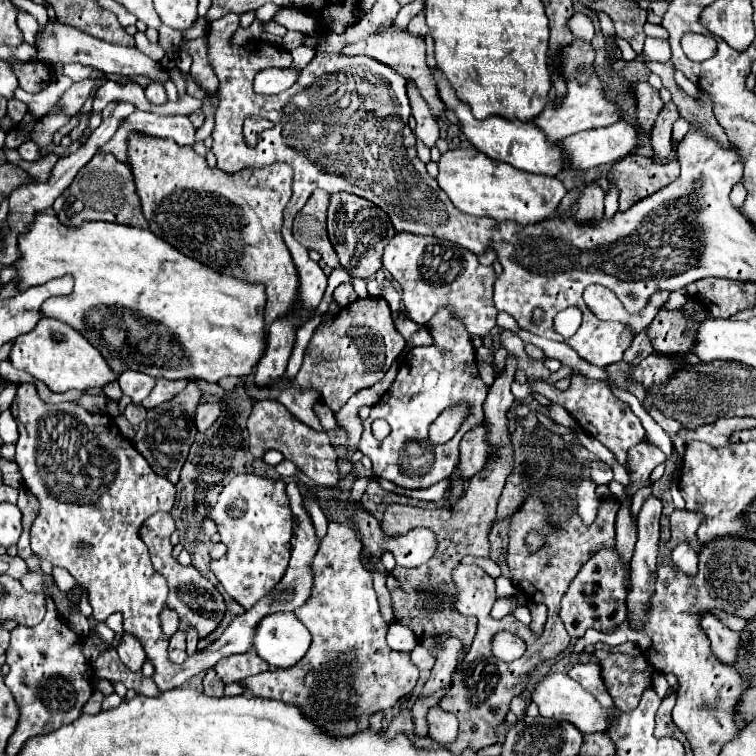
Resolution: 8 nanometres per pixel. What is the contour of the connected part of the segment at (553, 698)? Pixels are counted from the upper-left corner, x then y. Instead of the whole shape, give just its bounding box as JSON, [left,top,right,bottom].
[531,673,611,733]

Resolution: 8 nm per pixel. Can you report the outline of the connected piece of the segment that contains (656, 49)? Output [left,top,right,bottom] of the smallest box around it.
[643,37,671,62]

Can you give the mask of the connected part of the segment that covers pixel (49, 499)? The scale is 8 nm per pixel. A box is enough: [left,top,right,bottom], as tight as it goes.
[11,383,317,691]

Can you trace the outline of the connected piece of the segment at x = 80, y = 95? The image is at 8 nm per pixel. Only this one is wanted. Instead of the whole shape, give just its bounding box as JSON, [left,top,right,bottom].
[53,75,109,117]

